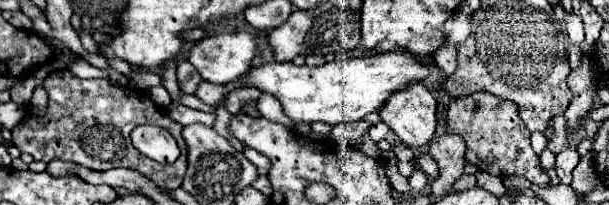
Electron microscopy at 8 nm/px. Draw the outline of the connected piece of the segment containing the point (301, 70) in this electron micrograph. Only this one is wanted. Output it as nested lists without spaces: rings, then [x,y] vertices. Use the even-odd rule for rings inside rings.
[[[394,50],[394,52],[384,52],[384,54],[376,54],[376,56],[360,56],[360,58],[338,58],[334,62],[328,62],[324,66],[318,68],[310,68],[310,66],[294,66],[292,62],[280,64],[280,62],[268,62],[256,68],[250,68],[248,74],[244,74],[240,88],[258,88],[264,94],[272,94],[274,98],[278,98],[278,102],[282,104],[284,114],[294,122],[324,122],[330,126],[338,126],[342,122],[358,122],[362,120],[366,114],[376,112],[382,108],[382,104],[388,100],[388,96],[400,88],[404,88],[404,84],[416,82],[416,80],[424,80],[428,76],[428,68],[420,62],[416,62],[412,58],[412,54],[408,50]]]

